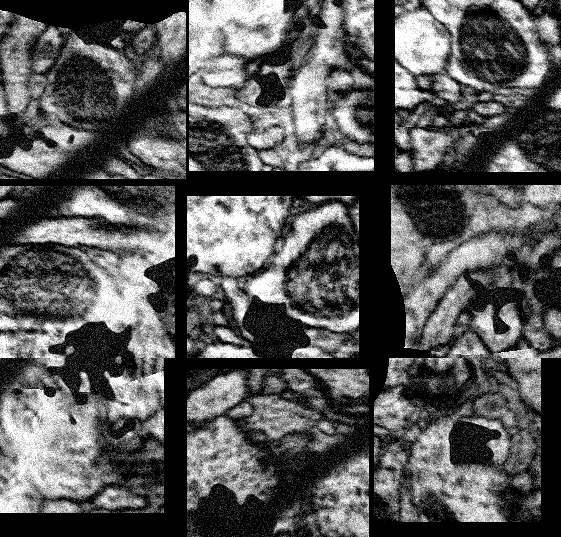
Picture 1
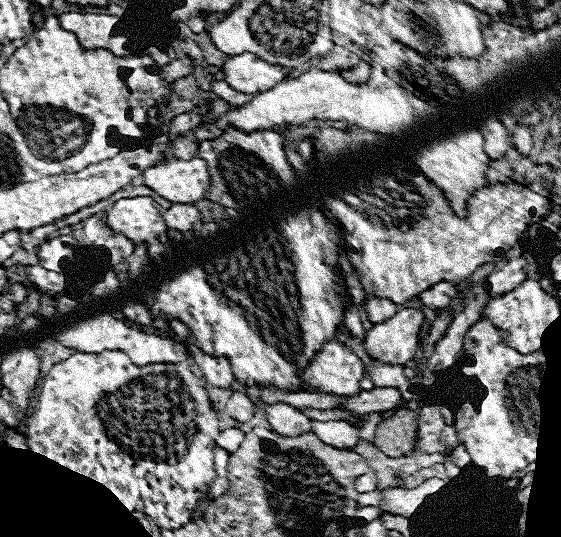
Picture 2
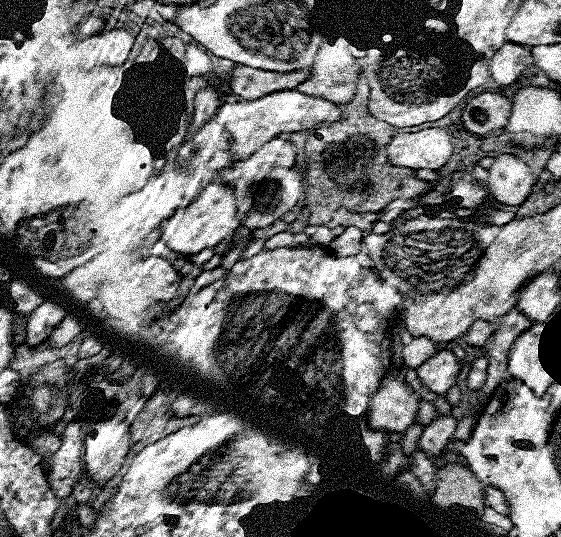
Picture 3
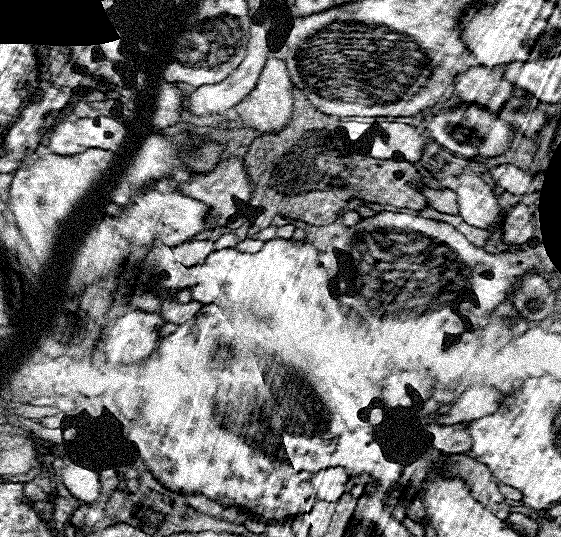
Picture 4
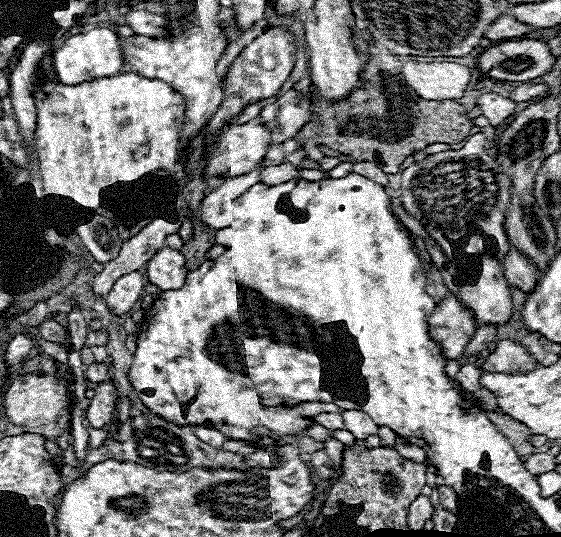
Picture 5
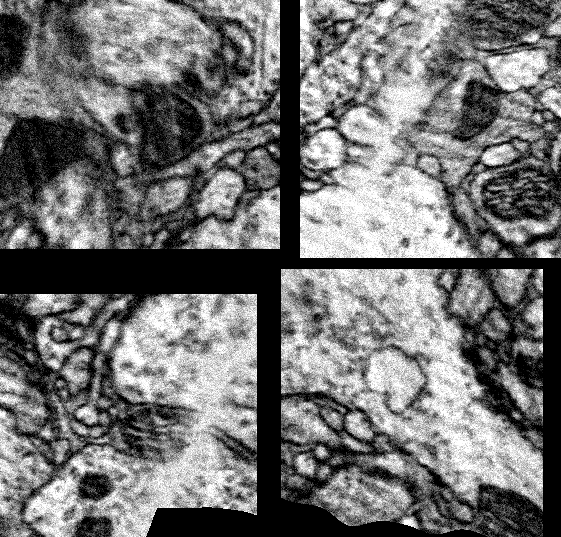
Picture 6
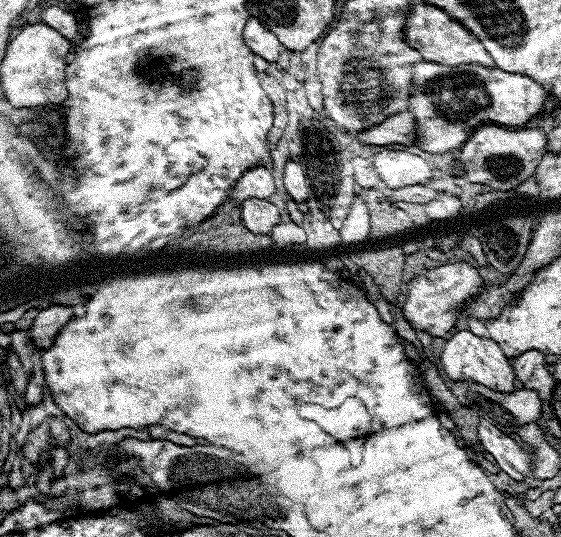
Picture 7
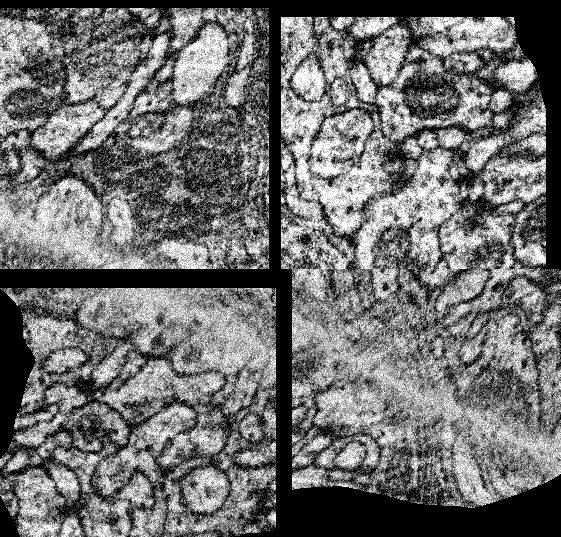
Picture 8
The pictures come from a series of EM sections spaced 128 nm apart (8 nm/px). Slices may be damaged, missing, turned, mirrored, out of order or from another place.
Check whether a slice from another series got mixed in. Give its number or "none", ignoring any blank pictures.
8

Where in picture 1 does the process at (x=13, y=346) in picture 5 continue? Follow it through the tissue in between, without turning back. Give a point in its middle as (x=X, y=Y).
(x=440, y=328)

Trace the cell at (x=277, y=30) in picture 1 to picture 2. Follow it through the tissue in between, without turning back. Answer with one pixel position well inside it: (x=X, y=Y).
(x=396, y=342)

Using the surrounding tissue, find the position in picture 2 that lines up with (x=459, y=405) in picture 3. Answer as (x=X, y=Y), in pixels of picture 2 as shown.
(x=421, y=363)

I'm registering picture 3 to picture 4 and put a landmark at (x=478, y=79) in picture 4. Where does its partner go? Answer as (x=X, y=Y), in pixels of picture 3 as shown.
(x=497, y=62)

